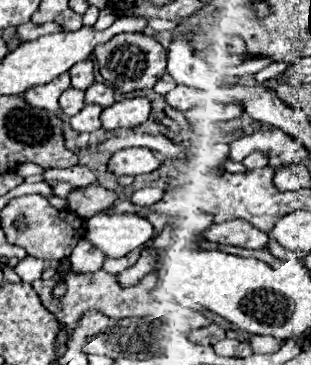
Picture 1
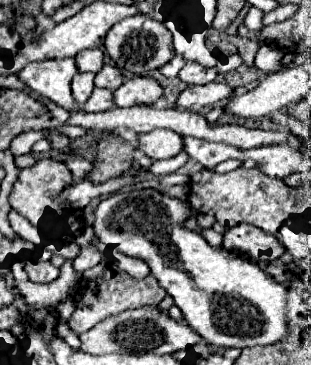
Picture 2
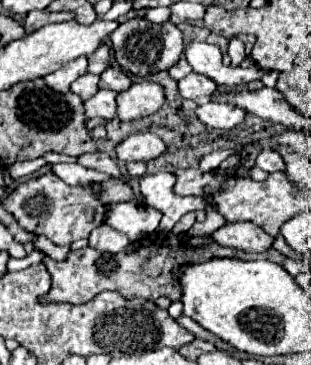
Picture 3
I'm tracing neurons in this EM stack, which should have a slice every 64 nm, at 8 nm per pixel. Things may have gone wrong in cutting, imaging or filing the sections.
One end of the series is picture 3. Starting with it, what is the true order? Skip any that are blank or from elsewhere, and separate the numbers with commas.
3, 1, 2

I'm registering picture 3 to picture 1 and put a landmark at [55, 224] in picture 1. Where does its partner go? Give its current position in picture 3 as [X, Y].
[68, 209]

